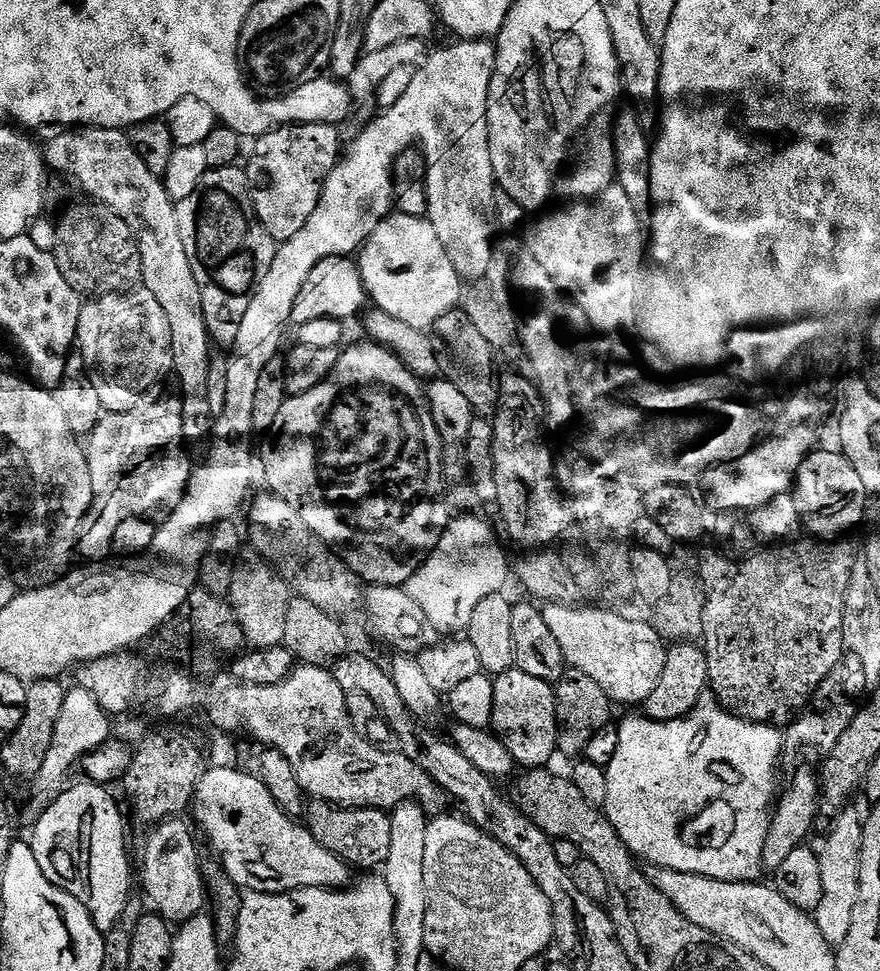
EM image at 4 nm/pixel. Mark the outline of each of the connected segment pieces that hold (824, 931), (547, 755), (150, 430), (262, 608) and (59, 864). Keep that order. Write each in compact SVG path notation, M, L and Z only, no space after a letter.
M845 810L831 821L828 841L818 852L824 896L814 910L814 919L822 938L830 946L839 946L846 938L856 898L860 895L860 841L864 839L864 825L862 816L852 811Z
M513 666L510 671L495 677L494 710L491 731L495 739L504 745L508 755L524 770L540 770L557 755L556 746L556 694L553 685L542 678L534 678L520 668Z
M179 403L156 404L149 412L110 412L101 415L86 444L92 479L92 509L88 512L90 528L81 531L78 552L88 562L104 562L112 552L112 529L131 516L149 515L159 508L171 510L186 491L184 448L181 437L184 423Z
M252 554L249 560L238 563L232 569L232 581L227 601L232 605L242 628L244 643L249 649L263 650L278 648L283 645L286 632L286 610L288 603L294 599L288 583L280 577L279 572L259 554Z
M91 782L83 783L73 783L43 809L39 815L40 821L32 832L30 847L44 877L56 888L61 888L66 894L82 902L85 911L92 916L96 929L101 934L107 934L123 920L130 903L128 891L132 888L132 878L129 875L128 848L124 845L124 824L108 794L109 789Z

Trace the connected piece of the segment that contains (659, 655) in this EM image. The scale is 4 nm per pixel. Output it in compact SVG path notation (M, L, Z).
M549 604L543 609L544 618L546 620L546 626L550 626L550 634L554 634L554 638L558 638L558 646L562 646L562 654L564 655L564 663L569 669L586 674L598 684L602 686L602 690L606 690L608 699L615 702L617 705L620 704L636 704L636 706L643 705L646 698L650 698L650 694L654 694L654 690L660 684L662 678L662 670L666 666L666 658L668 657L665 645L662 643L656 631L653 630L651 623L645 622L644 624L640 620L627 620L624 616L619 616L616 612L603 612L600 606L586 606L583 607L582 612L576 612L580 610L573 610L568 606L561 606L559 604Z

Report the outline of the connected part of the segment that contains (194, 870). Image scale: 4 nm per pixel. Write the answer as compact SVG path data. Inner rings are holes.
M173 818L157 823L144 844L144 892L149 902L165 916L161 917L176 926L201 915L206 908L206 882L200 878L196 844L182 821Z

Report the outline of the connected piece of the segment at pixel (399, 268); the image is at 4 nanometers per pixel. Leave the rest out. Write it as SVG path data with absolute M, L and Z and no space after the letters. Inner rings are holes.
M393 214L383 220L374 234L358 253L360 277L368 292L369 301L375 307L386 310L386 314L421 330L435 329L436 324L447 312L453 311L462 300L462 281L450 262L450 254L443 249L441 239L434 232L434 226L423 216Z

